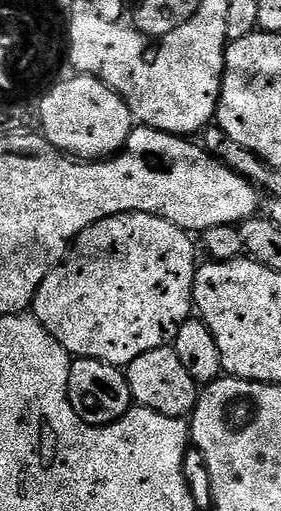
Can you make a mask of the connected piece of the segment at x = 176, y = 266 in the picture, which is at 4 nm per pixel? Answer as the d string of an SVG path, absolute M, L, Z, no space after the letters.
M124 212L95 222L81 232L69 255L43 278L43 286L39 286L33 299L32 315L73 358L128 366L147 350L170 347L179 334L179 326L190 319L195 308L193 283L199 259L193 240L179 226L142 212Z

